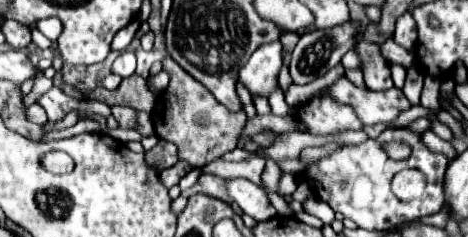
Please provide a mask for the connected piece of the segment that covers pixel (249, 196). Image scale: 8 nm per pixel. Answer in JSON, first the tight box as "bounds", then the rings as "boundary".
{"bounds":[226,179,276,221],"boundary":[[[226,179],[230,203],[236,203],[246,215],[256,221],[266,221],[276,215],[276,209],[268,201],[268,195],[248,179]]]}

